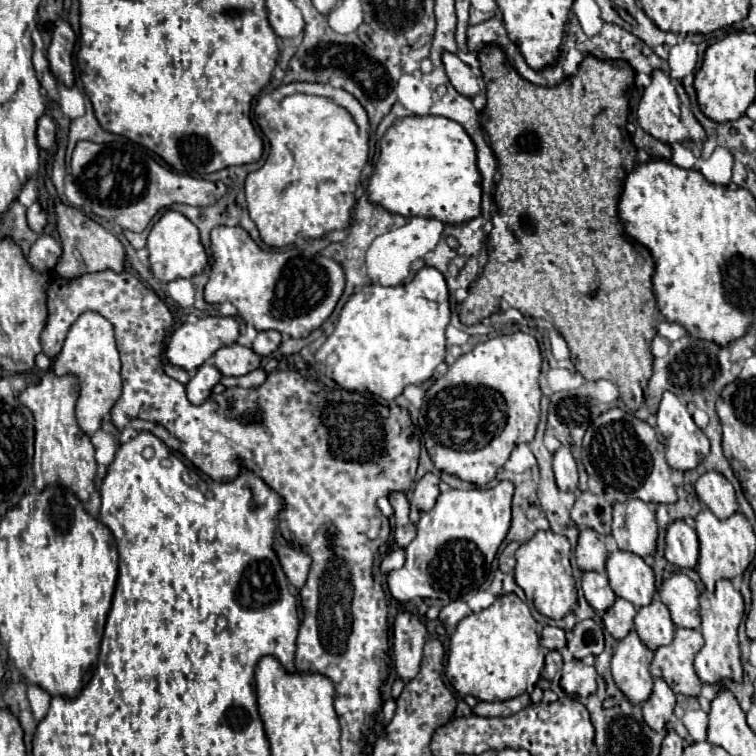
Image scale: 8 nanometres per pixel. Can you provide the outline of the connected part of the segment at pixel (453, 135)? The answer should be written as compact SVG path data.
M407 116L395 120L379 142L379 160L369 182L369 202L401 214L405 218L425 216L437 218L445 224L461 224L481 214L481 174L477 172L475 144L461 124L443 116Z

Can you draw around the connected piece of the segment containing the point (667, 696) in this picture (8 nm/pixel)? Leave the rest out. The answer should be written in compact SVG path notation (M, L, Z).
M657 678L651 696L641 704L643 706L643 718L653 730L663 730L665 724L673 716L675 708L675 694L673 690L665 684L665 680Z

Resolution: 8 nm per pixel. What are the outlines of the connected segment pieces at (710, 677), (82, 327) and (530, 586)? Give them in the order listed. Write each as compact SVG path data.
M717 580L713 594L701 594L701 634L705 638L703 648L695 656L695 672L705 684L717 684L723 678L741 680L743 668L741 668L741 654L739 654L739 640L737 640L737 628L743 620L745 606L741 592L733 586L731 580Z
M85 312L71 326L65 346L61 354L55 358L51 370L55 376L65 376L65 374L77 376L81 386L77 408L75 408L77 424L87 436L93 436L101 428L103 418L111 412L117 398L121 396L121 374L119 374L121 362L119 362L119 352L115 346L111 322L99 316L97 312Z
M541 530L531 540L519 546L515 552L515 582L525 590L525 596L533 600L539 614L559 620L577 604L577 588L569 564L571 544L565 536L555 534L553 530Z

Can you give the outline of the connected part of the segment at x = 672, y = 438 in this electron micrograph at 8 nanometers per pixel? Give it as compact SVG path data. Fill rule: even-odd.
M663 392L663 398L657 410L657 438L665 446L665 456L669 466L681 472L697 468L709 454L709 438L693 422L687 406L677 396L673 396L673 392Z

